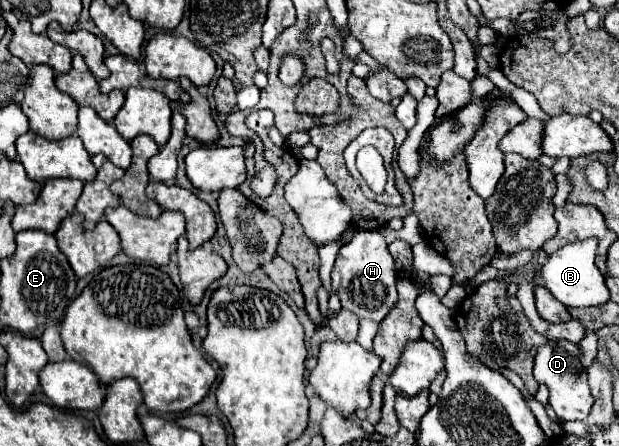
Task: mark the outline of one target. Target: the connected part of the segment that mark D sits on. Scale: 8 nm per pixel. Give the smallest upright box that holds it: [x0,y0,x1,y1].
[534,340,594,422]

